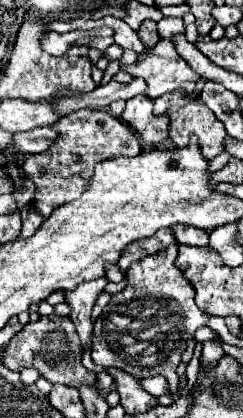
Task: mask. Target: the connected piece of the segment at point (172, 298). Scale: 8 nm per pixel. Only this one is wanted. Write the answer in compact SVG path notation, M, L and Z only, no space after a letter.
M172 242L166 250L150 254L128 268L128 286L120 294L112 296L110 304L94 322L92 346L92 360L96 364L118 368L138 380L160 374L168 380L174 392L178 388L176 368L186 350L186 340L210 320L210 316L202 314L196 306L194 288L180 274L176 254L178 242Z

